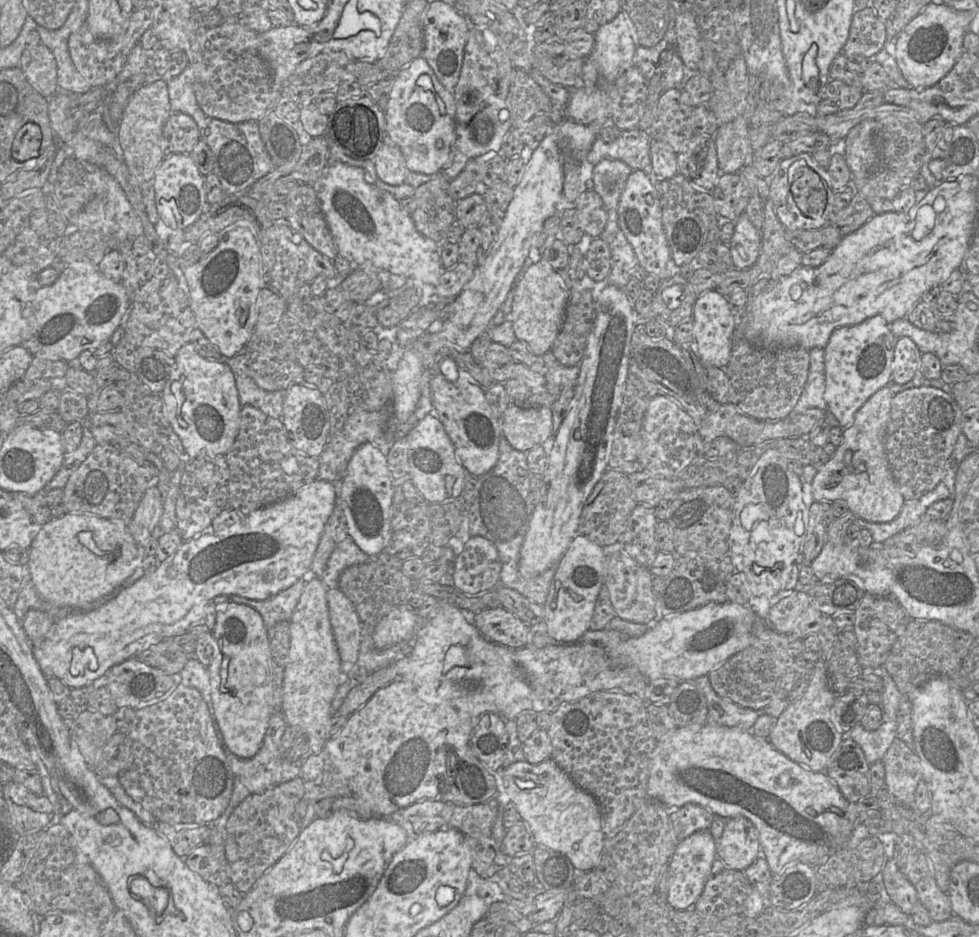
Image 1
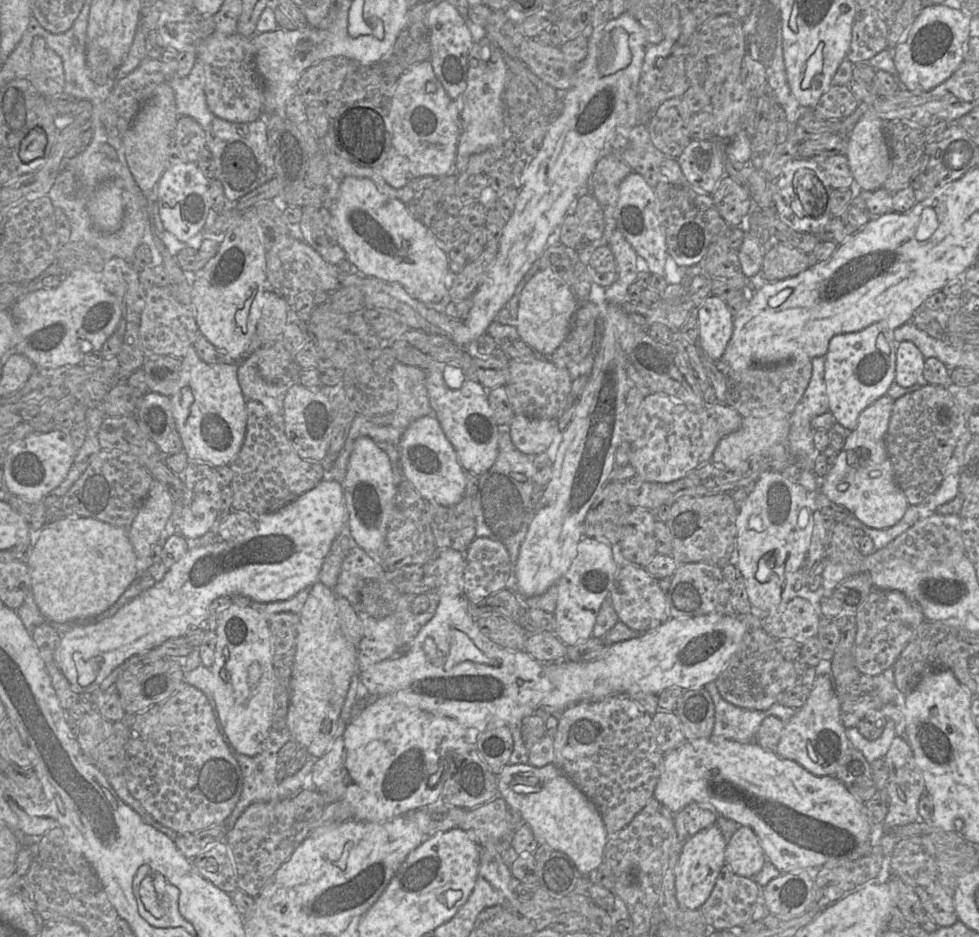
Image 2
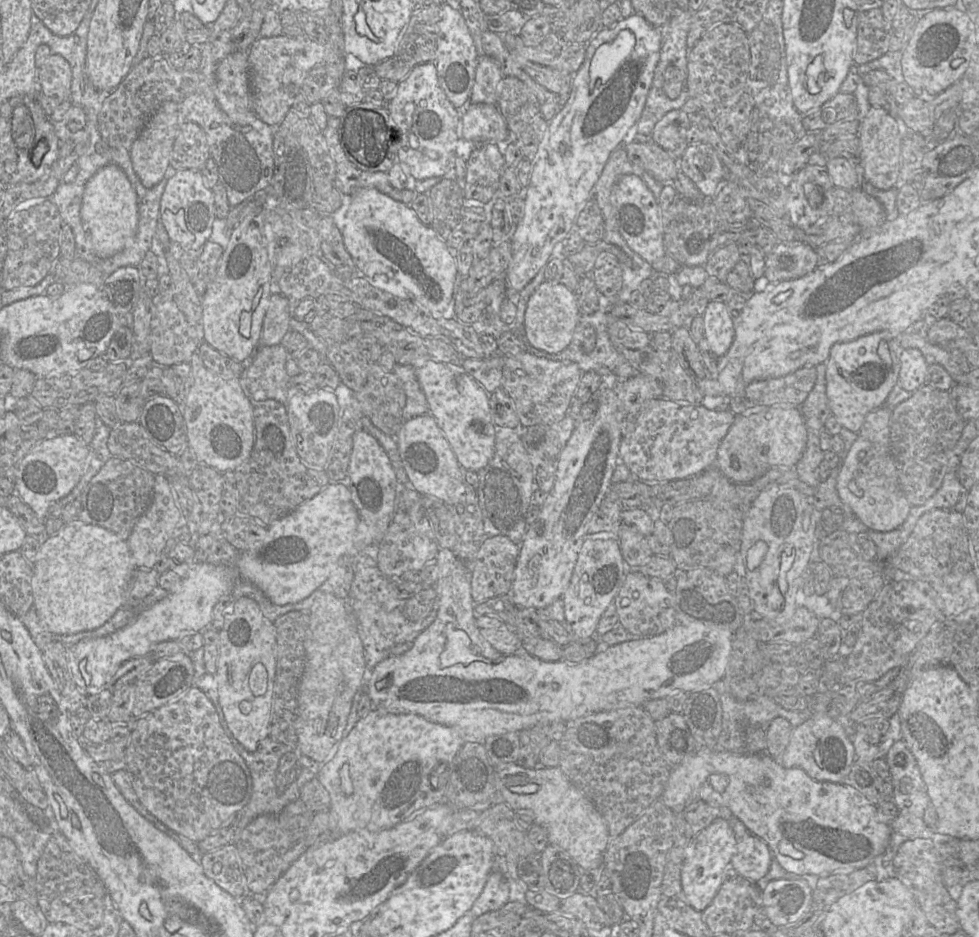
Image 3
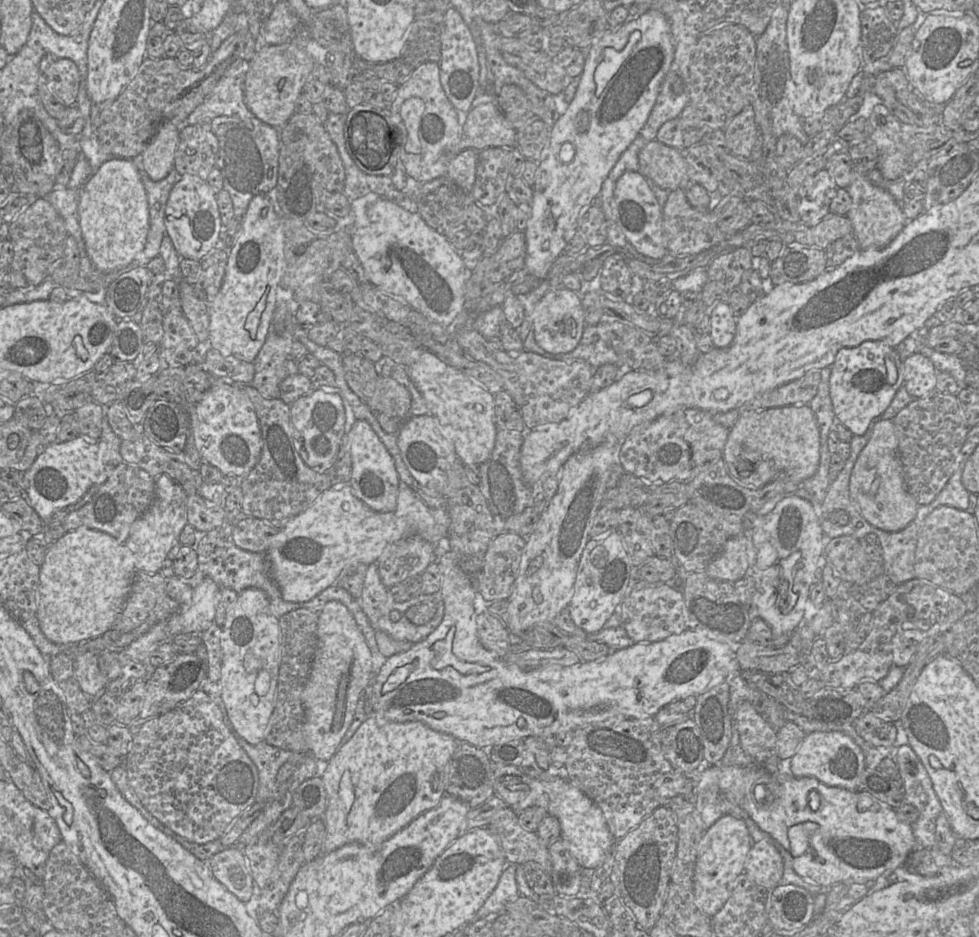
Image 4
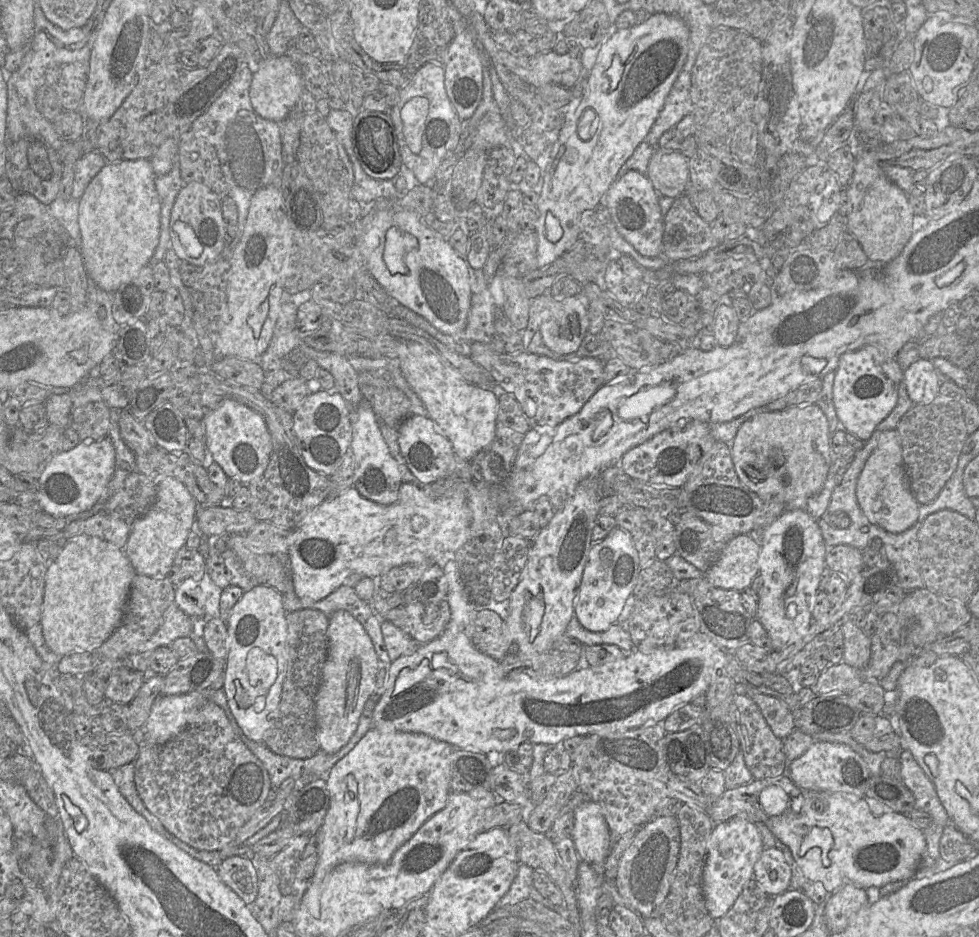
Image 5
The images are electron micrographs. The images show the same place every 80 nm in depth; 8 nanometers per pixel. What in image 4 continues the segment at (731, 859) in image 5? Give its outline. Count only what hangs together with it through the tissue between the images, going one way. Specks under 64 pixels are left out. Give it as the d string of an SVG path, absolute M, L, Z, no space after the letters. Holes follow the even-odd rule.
M722 815L707 828L699 842L694 872L695 905L709 917L714 916L731 895L736 878L744 873L745 862L753 841L745 821Z

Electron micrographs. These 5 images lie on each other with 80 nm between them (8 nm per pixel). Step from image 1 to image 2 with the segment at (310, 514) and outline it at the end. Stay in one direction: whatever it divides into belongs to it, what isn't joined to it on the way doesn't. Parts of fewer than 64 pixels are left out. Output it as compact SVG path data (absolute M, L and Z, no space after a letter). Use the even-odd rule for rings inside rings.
M323 479L315 487L301 494L281 509L256 517L254 525L248 527L245 531L242 531L241 535L236 535L229 540L216 542L210 545L194 546L189 548L186 554L167 570L161 581L156 582L152 587L143 591L140 595L123 605L113 616L102 619L94 624L72 627L65 633L61 634L60 642L55 652L55 662L75 692L80 694L97 690L100 688L103 680L108 677L115 668L123 664L129 658L135 655L144 654L151 649L158 648L163 642L169 639L184 637L188 632L194 629L203 628L204 630L208 630L206 624L207 610L211 602L216 598L221 596L231 597L241 595L256 602L270 603L290 599L299 591L307 587L311 587L318 580L321 566L330 550L332 542L337 537L341 529L346 525L347 512L344 501L343 486L338 481Z

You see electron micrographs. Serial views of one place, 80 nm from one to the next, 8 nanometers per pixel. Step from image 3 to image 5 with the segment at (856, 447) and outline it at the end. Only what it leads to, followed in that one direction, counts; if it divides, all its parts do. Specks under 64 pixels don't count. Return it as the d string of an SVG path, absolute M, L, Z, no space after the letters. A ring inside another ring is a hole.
M896 430L880 433L877 446L868 457L858 478L856 496L859 506L869 521L890 533L904 532L916 524L920 504L910 487Z

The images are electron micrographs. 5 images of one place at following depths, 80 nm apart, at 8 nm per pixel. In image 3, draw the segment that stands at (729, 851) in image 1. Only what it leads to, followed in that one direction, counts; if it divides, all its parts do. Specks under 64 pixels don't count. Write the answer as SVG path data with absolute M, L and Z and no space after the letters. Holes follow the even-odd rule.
M751 834L737 840L736 852L731 860L731 868L739 875L758 882L769 871L772 852L768 845Z

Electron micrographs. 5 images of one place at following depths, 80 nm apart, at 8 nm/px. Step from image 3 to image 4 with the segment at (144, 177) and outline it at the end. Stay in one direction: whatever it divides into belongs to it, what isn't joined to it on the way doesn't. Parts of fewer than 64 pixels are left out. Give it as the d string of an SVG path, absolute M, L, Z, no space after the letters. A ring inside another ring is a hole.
M163 121L141 153L144 170L151 180L164 179L174 167L179 134L176 123Z

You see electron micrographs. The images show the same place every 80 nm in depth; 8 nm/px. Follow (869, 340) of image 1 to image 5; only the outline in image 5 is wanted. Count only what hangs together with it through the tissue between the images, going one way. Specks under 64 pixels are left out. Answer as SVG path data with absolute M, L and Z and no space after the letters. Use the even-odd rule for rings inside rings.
M866 345L854 352L846 352L839 358L835 370L833 383L833 403L837 418L843 426L843 430L850 432L857 438L866 442L880 422L882 422L893 410L897 403L898 391L903 382L903 371L895 358L886 355L875 345Z

